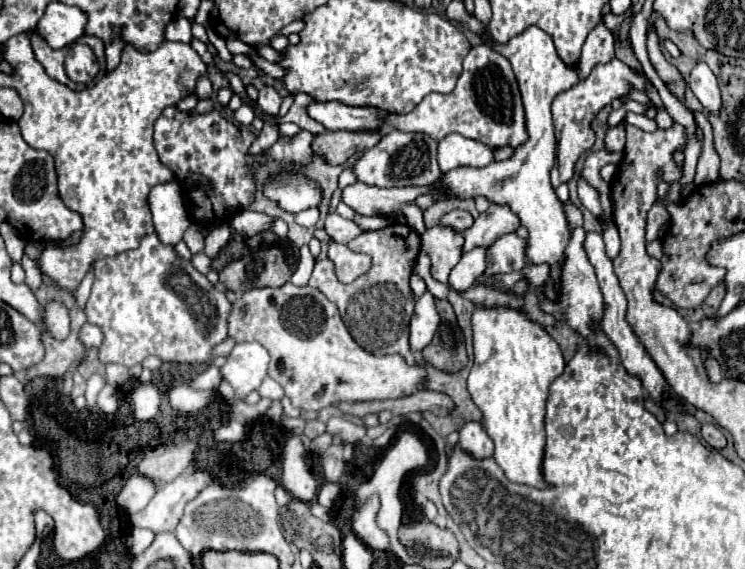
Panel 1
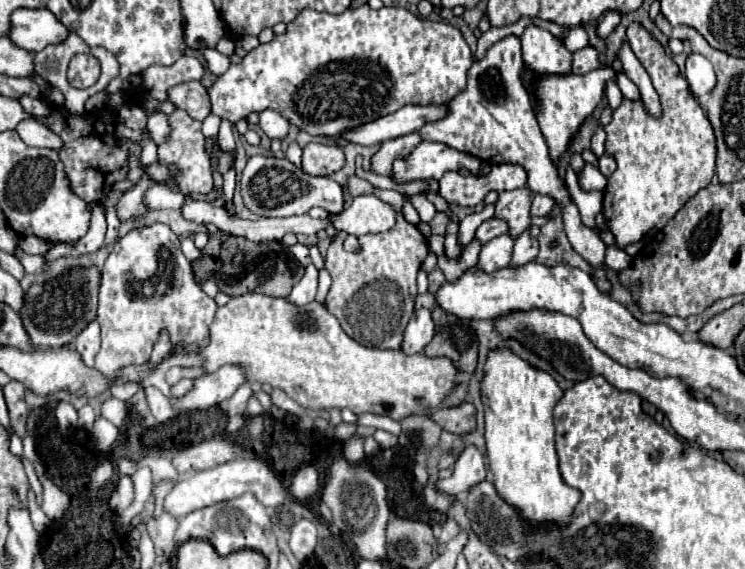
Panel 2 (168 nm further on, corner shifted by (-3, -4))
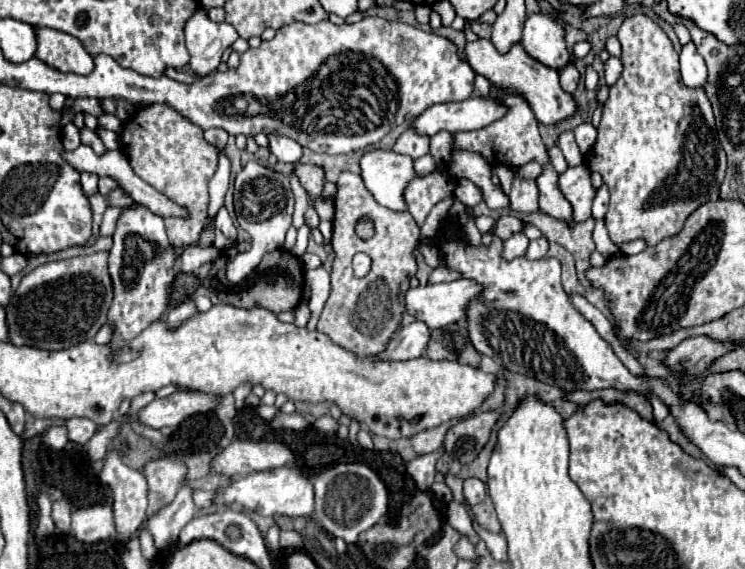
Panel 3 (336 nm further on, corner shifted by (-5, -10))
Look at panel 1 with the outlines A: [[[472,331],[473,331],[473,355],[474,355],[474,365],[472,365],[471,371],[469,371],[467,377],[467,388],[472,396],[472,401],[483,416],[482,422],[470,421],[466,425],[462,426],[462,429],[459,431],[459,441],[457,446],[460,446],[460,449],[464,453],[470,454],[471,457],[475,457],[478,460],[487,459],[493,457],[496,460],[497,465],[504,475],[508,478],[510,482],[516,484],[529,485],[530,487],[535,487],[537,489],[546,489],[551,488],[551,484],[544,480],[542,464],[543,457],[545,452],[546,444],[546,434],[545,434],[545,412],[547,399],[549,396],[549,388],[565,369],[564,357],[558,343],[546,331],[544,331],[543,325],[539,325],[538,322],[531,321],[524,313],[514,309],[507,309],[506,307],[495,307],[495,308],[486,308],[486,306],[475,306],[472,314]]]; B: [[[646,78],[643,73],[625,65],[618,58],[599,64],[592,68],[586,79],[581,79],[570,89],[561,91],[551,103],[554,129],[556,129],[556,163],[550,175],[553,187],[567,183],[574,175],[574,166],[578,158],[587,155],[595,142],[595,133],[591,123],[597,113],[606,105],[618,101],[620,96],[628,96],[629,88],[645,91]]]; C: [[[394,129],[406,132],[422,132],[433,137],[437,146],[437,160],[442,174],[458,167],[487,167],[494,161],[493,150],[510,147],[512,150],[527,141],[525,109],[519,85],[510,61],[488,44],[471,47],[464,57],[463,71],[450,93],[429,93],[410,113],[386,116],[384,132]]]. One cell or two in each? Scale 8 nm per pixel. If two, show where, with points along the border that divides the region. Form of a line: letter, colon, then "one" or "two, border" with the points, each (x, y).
A: two, border (482, 422), (485, 432), (493, 443), (493, 456)
B: one
C: two, border (436, 141), (446, 134), (457, 132), (467, 138), (480, 140), (492, 150)

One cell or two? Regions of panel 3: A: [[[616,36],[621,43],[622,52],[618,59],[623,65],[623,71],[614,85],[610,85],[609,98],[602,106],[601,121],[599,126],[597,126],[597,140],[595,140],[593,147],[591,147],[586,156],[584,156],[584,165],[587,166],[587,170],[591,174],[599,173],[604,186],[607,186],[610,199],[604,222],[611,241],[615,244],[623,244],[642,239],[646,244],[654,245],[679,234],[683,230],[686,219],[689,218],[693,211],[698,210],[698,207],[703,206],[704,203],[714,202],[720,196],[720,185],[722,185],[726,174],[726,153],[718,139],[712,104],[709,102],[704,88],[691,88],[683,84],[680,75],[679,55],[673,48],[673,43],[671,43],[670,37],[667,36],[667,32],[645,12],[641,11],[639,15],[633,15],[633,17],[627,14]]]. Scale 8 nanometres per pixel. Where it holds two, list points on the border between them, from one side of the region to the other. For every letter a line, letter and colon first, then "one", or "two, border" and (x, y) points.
A: one

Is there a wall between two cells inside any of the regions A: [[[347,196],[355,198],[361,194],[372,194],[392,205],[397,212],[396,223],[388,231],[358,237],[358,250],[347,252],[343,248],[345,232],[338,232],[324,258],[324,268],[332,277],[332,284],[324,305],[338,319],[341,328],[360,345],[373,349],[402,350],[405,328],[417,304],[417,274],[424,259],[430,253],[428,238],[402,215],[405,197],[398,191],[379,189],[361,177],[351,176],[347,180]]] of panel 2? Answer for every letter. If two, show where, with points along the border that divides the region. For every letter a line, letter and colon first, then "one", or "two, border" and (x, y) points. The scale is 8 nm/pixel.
A: one

